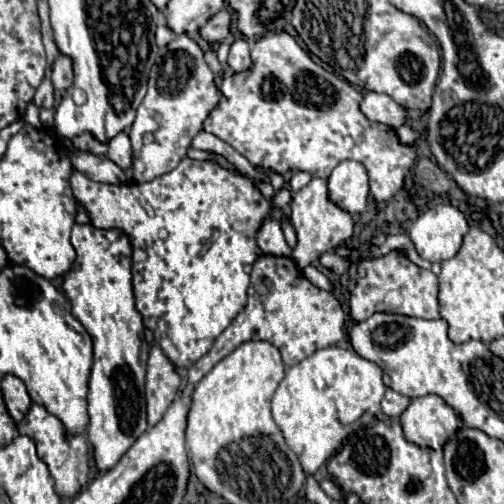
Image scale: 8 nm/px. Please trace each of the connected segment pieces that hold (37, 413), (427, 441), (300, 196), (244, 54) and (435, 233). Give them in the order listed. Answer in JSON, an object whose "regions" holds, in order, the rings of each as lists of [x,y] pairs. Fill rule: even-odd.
{"regions":[[[[32,404],[32,408],[24,416],[24,420],[20,422],[18,430],[20,430],[20,434],[26,434],[34,440],[38,456],[48,466],[50,476],[54,478],[54,490],[60,498],[72,498],[88,484],[90,456],[88,456],[88,442],[86,442],[84,434],[74,436],[74,438],[66,438],[64,424],[56,416],[48,414],[46,408],[42,408],[38,404]]],[[[440,396],[412,398],[400,422],[408,442],[432,450],[442,450],[444,442],[464,426]]],[[[312,178],[300,192],[296,192],[292,196],[290,206],[292,206],[290,222],[298,236],[298,244],[292,250],[290,258],[302,270],[306,266],[310,266],[314,260],[318,260],[322,254],[332,252],[336,246],[340,246],[342,242],[346,242],[352,236],[352,216],[348,212],[344,212],[342,208],[338,208],[334,202],[330,202],[328,190],[326,190],[326,180],[322,180],[322,178]]],[[[238,38],[232,42],[230,46],[230,54],[228,54],[228,64],[234,72],[242,72],[248,70],[252,60],[250,60],[250,46],[244,38]]],[[[436,204],[418,216],[408,236],[420,258],[428,262],[442,262],[460,250],[468,228],[468,220],[458,208],[450,204]]]]}

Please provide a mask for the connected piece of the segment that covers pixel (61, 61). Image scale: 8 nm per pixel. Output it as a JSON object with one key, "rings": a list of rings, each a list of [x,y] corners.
{"rings":[[[58,56],[58,60],[52,66],[52,84],[56,90],[66,90],[70,88],[74,80],[74,70],[72,70],[72,60],[68,56]]]}

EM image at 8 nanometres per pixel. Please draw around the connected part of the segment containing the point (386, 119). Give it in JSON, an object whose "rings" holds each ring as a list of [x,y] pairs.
{"rings":[[[364,92],[364,100],[360,103],[360,110],[368,120],[382,122],[394,130],[406,122],[406,108],[402,108],[398,102],[394,102],[386,94]]]}

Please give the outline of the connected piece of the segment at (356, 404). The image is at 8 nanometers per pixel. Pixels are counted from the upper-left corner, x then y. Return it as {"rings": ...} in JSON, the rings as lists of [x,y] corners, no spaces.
{"rings":[[[328,346],[286,370],[282,382],[278,384],[272,396],[272,418],[282,430],[284,440],[290,446],[290,450],[300,458],[304,472],[314,474],[322,464],[326,464],[326,460],[332,454],[336,454],[336,450],[351,434],[361,429],[361,426],[375,422],[384,390],[386,386],[382,384],[382,370],[374,362],[360,358],[350,348]]]}

